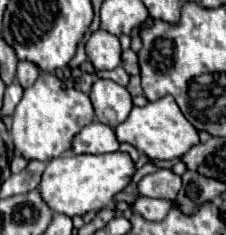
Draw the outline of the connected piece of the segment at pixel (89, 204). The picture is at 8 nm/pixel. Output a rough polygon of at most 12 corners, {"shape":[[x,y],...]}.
{"shape":[[124,151],[60,155],[40,193],[68,217],[100,211],[136,173]]}

